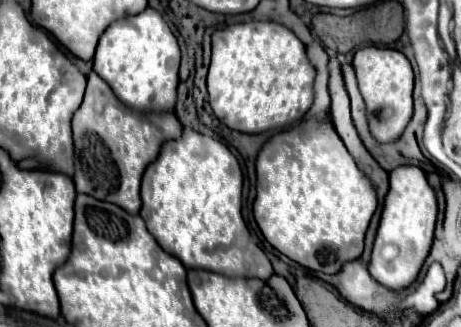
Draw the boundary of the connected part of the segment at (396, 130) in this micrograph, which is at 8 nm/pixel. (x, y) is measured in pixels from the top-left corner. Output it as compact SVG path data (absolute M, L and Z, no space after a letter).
M366 46L356 50L354 54L354 72L358 78L360 94L366 102L366 116L370 124L372 136L380 142L394 142L402 136L406 124L412 118L412 86L414 74L408 58L392 48L376 48Z

